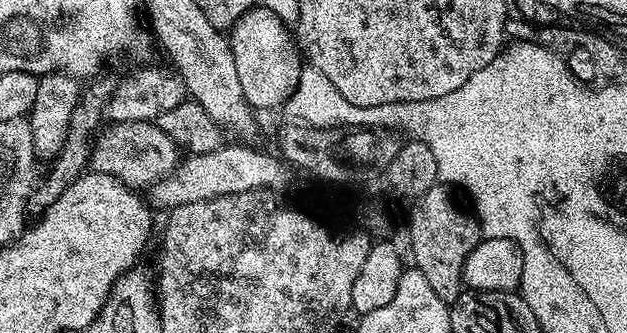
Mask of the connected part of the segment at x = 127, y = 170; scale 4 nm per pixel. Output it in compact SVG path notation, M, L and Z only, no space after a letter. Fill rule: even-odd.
M130 119L124 123L112 122L110 126L100 130L91 148L90 170L112 175L113 178L120 179L126 187L147 189L152 183L158 183L166 175L172 174L179 166L180 148L161 130L158 122Z

